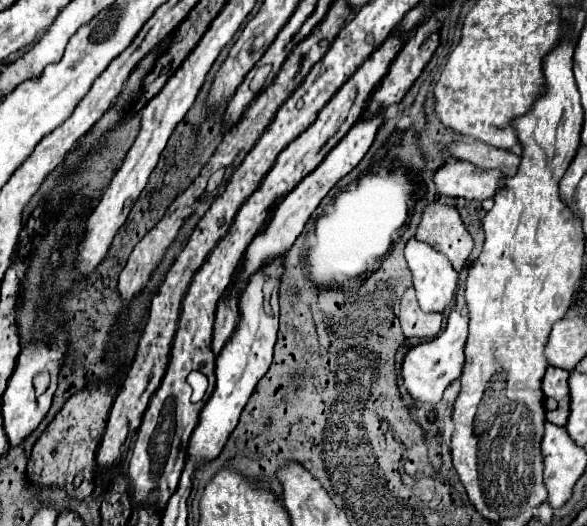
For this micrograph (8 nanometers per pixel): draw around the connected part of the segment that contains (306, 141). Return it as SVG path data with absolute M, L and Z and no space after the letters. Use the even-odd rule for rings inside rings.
M395 30L359 66L359 70L337 90L337 94L329 100L329 104L319 112L317 120L279 154L275 166L269 170L269 174L263 178L259 188L245 200L245 204L237 212L235 222L229 228L229 232L217 242L217 246L213 248L213 252L209 254L205 264L193 276L193 280L187 288L187 294L183 298L179 328L177 328L177 334L173 340L167 372L143 414L143 422L137 430L137 440L135 440L135 446L131 452L131 460L127 462L127 476L133 484L133 498L137 504L147 504L147 506L153 504L153 508L163 510L167 500L171 498L171 494L175 492L175 488L179 484L179 476L185 466L189 436L191 436L193 428L197 426L201 408L205 406L207 398L211 396L211 392L215 388L215 356L209 348L209 342L213 338L213 314L217 310L217 300L221 298L221 294L225 294L225 290L231 284L231 278L239 266L241 256L245 254L245 248L265 226L265 220L267 220L273 204L277 204L283 196L287 196L301 178L311 174L319 166L319 162L331 152L331 148L335 148L339 144L339 140L351 130L351 126L363 116L371 94L385 78L391 62L395 60L395 56L403 48L403 44L405 42L401 38L401 32ZM193 370L199 370L209 378L209 390L207 390L205 398L197 404L193 404L189 400L191 386L187 384L187 376Z

